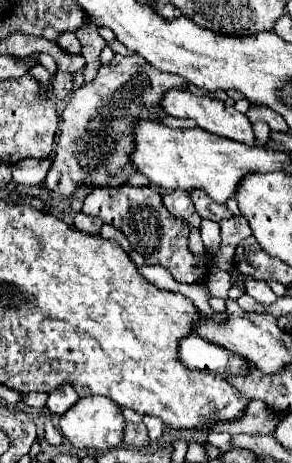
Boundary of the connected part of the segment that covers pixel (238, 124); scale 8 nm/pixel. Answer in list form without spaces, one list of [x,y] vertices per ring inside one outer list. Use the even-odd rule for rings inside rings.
[[[165,91],[165,97],[161,99],[161,107],[165,109],[165,113],[173,115],[173,117],[189,117],[195,119],[197,125],[209,133],[233,139],[233,141],[241,141],[245,145],[253,145],[255,143],[255,135],[251,129],[251,123],[247,119],[247,115],[239,113],[235,107],[227,107],[225,101],[221,99],[211,99],[211,97],[199,97],[191,91]]]

